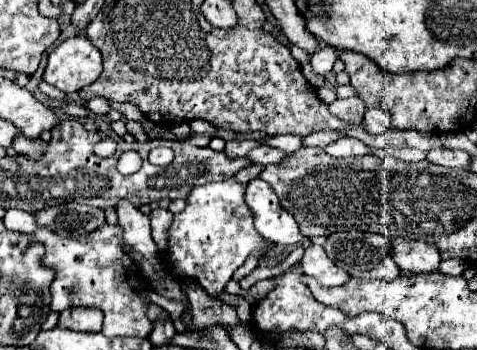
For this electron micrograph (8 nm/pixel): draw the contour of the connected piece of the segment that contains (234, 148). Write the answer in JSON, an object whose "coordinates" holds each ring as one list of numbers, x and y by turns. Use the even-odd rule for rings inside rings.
{"coordinates":[[240,138,240,140,230,140,226,142,226,154,230,154,232,158,238,158,238,156,246,156,250,150,254,150,256,146,262,146,260,140,254,140,254,138]]}

